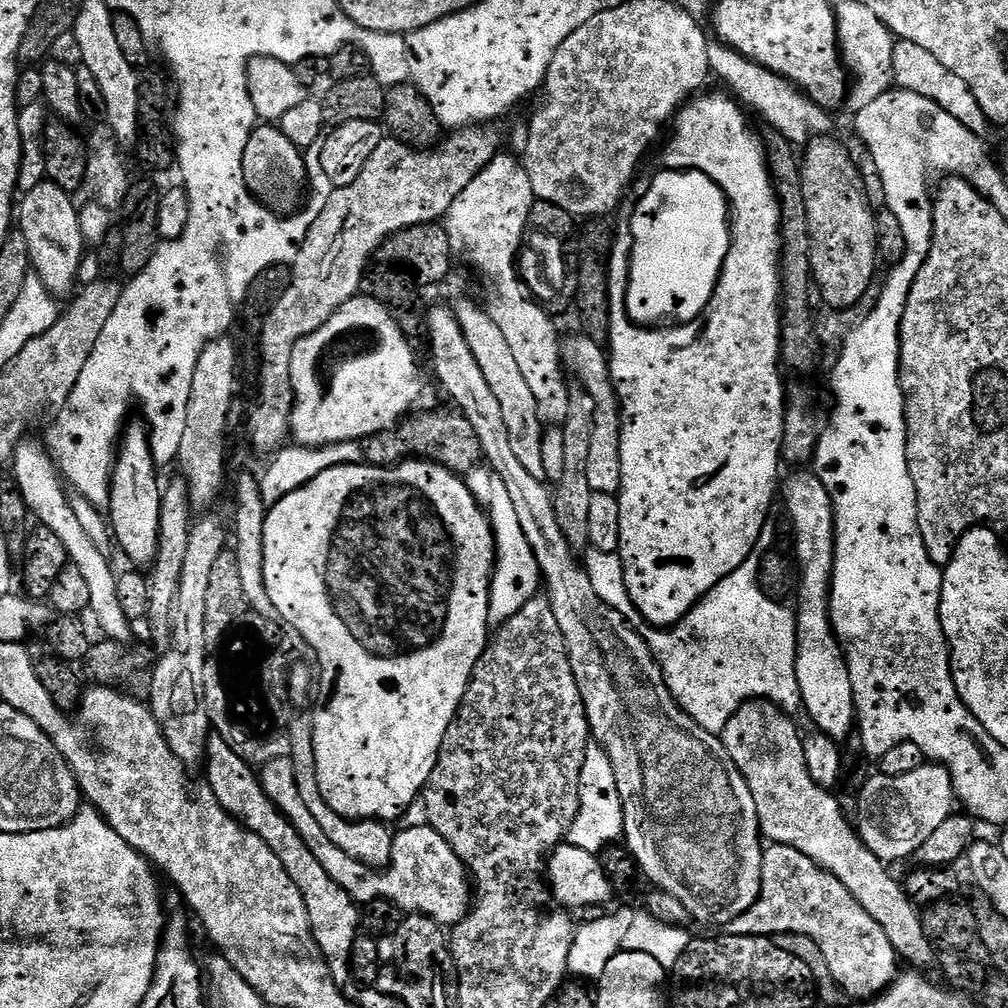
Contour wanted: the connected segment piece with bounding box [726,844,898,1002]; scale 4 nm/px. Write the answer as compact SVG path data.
M785 844L765 847L760 896L746 914L727 924L726 932L730 936L769 938L781 932L797 932L814 938L822 954L826 954L826 966L830 966L834 982L853 1001L863 1002L880 995L898 975L898 957L890 938L886 938L886 930L874 922L838 878Z

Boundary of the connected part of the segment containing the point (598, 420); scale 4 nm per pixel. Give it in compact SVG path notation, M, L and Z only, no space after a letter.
M577 334L562 344L562 359L569 373L577 376L579 387L585 388L594 402L594 439L590 442L590 459L586 475L593 492L616 496L622 486L622 450L620 449L620 399L612 385L608 354L589 336Z

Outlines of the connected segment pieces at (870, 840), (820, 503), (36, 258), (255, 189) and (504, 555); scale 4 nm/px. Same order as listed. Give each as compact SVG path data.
M925 762L918 770L914 770L905 776L882 776L872 774L865 788L860 790L858 796L858 810L854 817L854 824L860 833L860 840L879 860L893 862L892 860L904 860L915 857L918 846L934 834L934 829L946 818L953 815L952 804L957 803L956 791L952 785L952 776L945 770L942 764Z
M796 470L793 476L785 475L782 480L782 504L788 507L788 516L792 519L792 532L796 535L796 552L795 559L798 561L798 600L800 596L800 608L796 612L796 673L798 674L798 690L800 691L800 703L803 711L808 711L810 719L816 723L815 731L830 737L831 740L844 742L854 729L858 717L856 715L856 695L854 694L854 686L850 682L850 670L848 669L848 660L844 657L844 649L840 647L840 641L836 638L836 632L832 628L832 619L830 618L830 610L828 609L828 599L832 593L832 567L834 566L834 558L836 557L836 515L832 509L832 499L826 490L826 486L822 483L819 475L815 471L804 472L808 470Z
M51 182L34 186L34 190L23 193L18 200L18 231L28 243L32 268L57 298L77 287L77 276L85 263L86 241L80 228L80 208L72 200L75 199L69 193Z
M268 122L261 123L253 128L246 142L246 154L242 154L246 186L261 204L277 213L295 213L301 207L299 204L304 196L304 179L308 176L307 170L304 169L304 156L305 153L296 148L290 138L286 138L279 126Z
M479 466L466 476L468 488L476 488L480 496L488 492L484 484L492 480L493 497L488 505L489 520L492 523L492 537L496 539L496 565L492 568L492 585L490 586L490 606L488 607L488 619L493 625L499 626L508 620L526 602L530 602L541 591L542 577L540 567L534 558L534 550L530 550L530 542L526 542L526 534L522 534L522 526L518 521L518 514L511 503L510 494L500 475L492 473L487 467Z

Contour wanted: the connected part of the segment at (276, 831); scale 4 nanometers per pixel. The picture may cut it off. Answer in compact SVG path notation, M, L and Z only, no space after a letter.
M213 734L208 738L208 750L206 753L206 765L208 764L208 777L206 783L212 789L214 798L225 810L230 813L235 820L249 828L286 866L286 874L298 886L306 906L312 913L313 925L324 924L324 933L319 933L318 939L321 948L324 950L324 957L328 959L328 965L333 974L352 976L352 947L357 936L362 932L362 908L356 901L326 874L326 869L322 867L322 862L314 858L310 846L298 834L298 830L288 821L280 807L266 794L266 790L260 785L260 778L257 769L248 761L234 751L231 746L224 741L224 737Z

